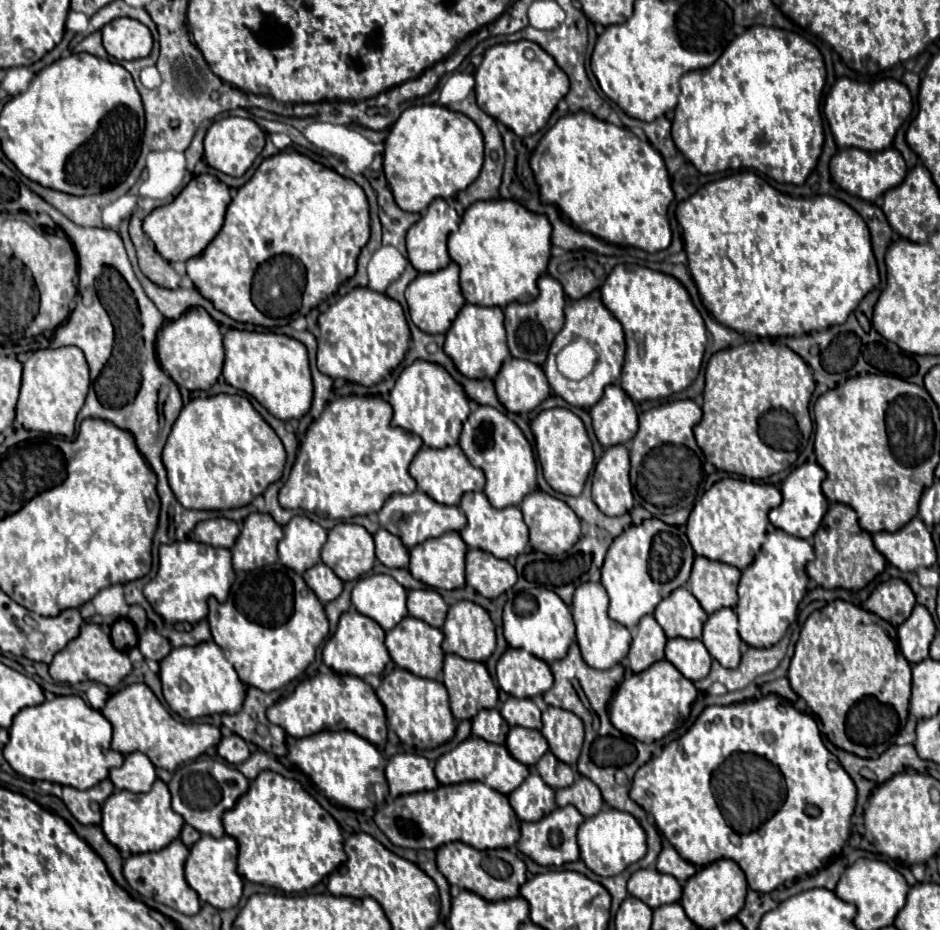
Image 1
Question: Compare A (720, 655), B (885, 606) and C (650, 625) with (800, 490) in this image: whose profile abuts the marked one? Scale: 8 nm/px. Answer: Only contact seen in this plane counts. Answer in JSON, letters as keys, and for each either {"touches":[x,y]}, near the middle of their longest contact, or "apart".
{"A":"apart","B":"apart","C":"apart"}

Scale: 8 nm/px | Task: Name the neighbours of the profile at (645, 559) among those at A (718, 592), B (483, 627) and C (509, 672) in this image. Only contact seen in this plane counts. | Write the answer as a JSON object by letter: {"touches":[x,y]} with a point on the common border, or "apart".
{"A":{"touches":[690,571]},"B":"apart","C":"apart"}

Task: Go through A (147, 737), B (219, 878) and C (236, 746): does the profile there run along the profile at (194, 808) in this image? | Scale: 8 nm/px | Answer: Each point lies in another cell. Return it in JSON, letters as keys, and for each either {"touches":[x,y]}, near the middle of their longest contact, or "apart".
{"A":{"touches":[188,761]},"B":{"touches":[212,836]},"C":{"touches":[225,761]}}

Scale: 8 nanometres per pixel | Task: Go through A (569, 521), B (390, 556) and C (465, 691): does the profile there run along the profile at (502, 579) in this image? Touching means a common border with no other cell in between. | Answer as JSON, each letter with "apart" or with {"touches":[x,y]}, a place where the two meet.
{"A":"apart","B":"apart","C":"apart"}

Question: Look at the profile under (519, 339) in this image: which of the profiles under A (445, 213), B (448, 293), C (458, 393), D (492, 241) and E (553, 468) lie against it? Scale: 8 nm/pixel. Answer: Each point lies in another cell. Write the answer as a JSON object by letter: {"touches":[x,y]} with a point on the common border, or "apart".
{"A":"apart","B":"apart","C":"apart","D":{"touches":[533,299]},"E":"apart"}

